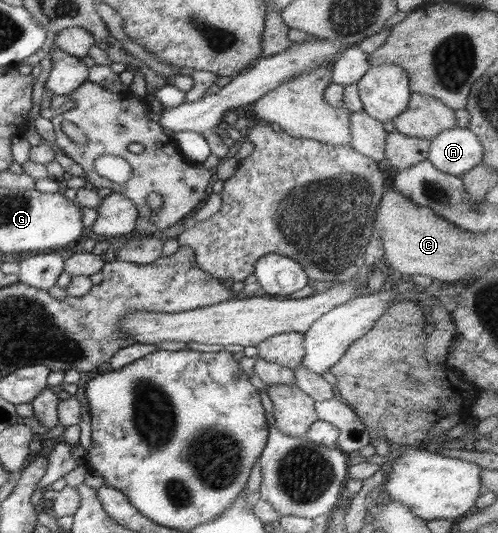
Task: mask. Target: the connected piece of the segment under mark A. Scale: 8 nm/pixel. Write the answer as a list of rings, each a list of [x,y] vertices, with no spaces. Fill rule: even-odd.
[[[456,127],[441,131],[430,141],[426,160],[443,173],[460,176],[479,164],[482,157],[476,135]]]

